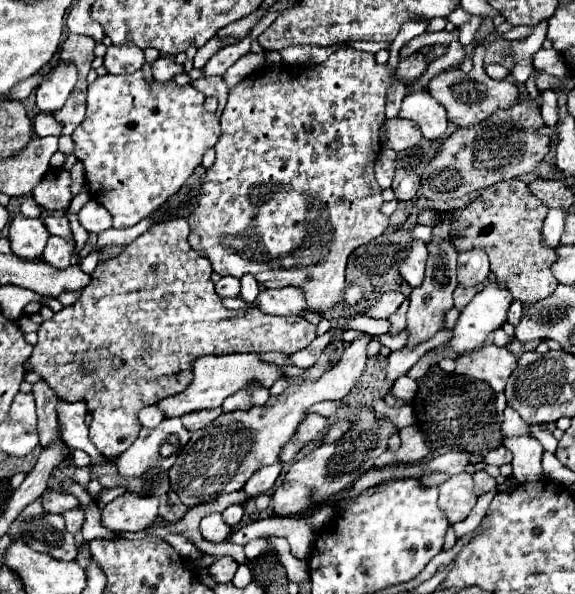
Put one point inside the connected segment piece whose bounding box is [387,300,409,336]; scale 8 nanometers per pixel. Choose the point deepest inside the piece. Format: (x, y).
(398, 319)

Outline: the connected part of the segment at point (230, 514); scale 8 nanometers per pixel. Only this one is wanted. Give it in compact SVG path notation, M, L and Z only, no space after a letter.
M233 504L233 506L229 506L229 508L223 510L223 518L225 518L225 522L231 528L235 528L241 522L241 518L243 518L243 508L239 504Z

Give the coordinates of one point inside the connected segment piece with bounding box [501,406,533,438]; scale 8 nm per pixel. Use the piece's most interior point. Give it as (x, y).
(512, 425)

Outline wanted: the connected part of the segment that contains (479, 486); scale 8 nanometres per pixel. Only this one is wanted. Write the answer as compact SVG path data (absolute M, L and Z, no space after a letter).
M483 470L473 474L473 482L475 482L474 491L477 496L481 496L481 494L487 494L489 490L493 490L493 488L497 486L495 478L489 476L489 474L485 474Z

